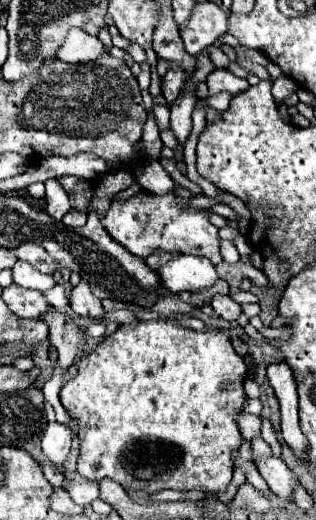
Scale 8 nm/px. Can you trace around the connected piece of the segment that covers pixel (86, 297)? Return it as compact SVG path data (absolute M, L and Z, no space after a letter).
M80 280L80 284L70 294L70 308L82 316L90 318L104 318L107 312L102 308L102 302L92 294L86 280Z

